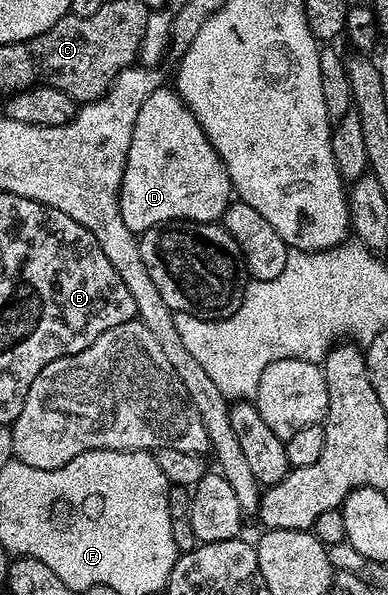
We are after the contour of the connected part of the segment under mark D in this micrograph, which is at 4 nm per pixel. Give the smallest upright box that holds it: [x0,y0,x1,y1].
[119,86,233,234]

